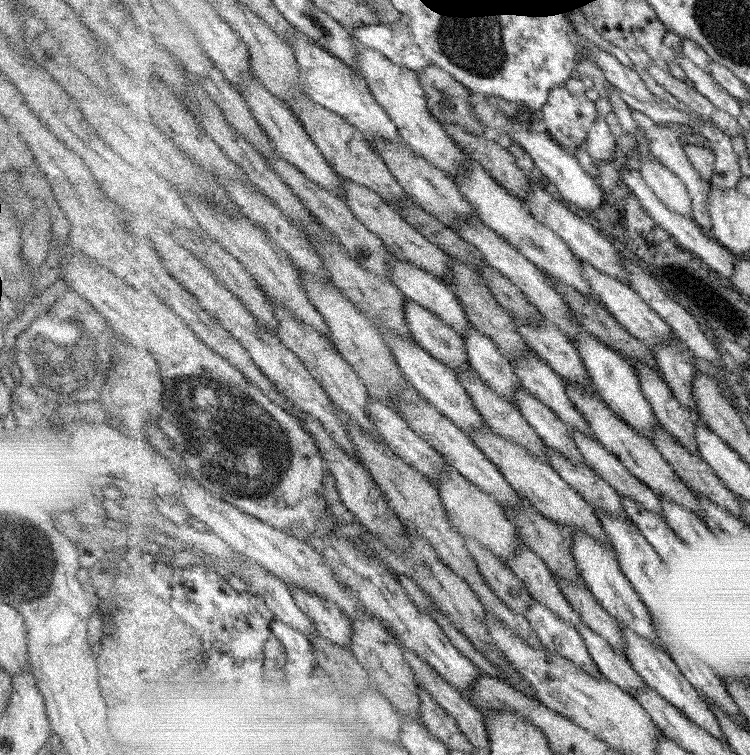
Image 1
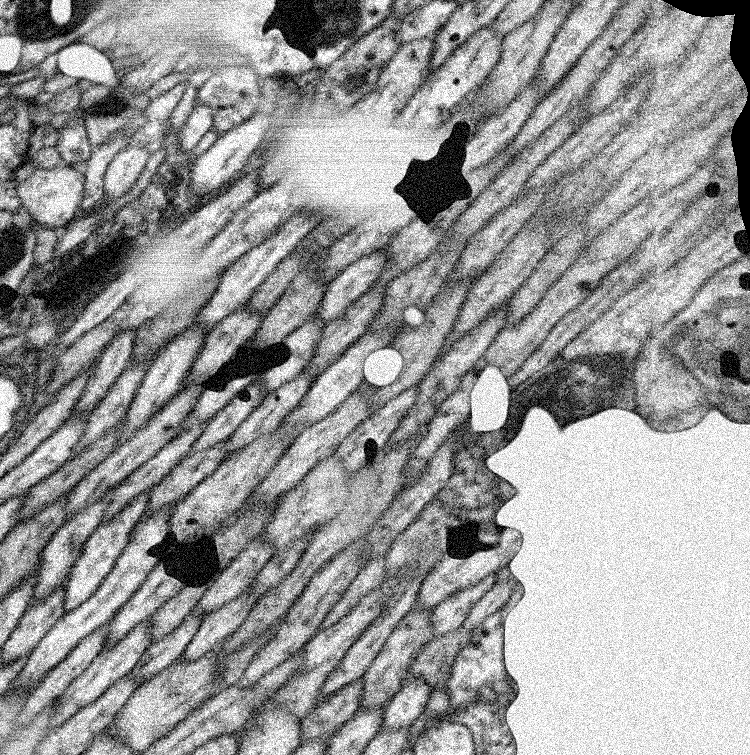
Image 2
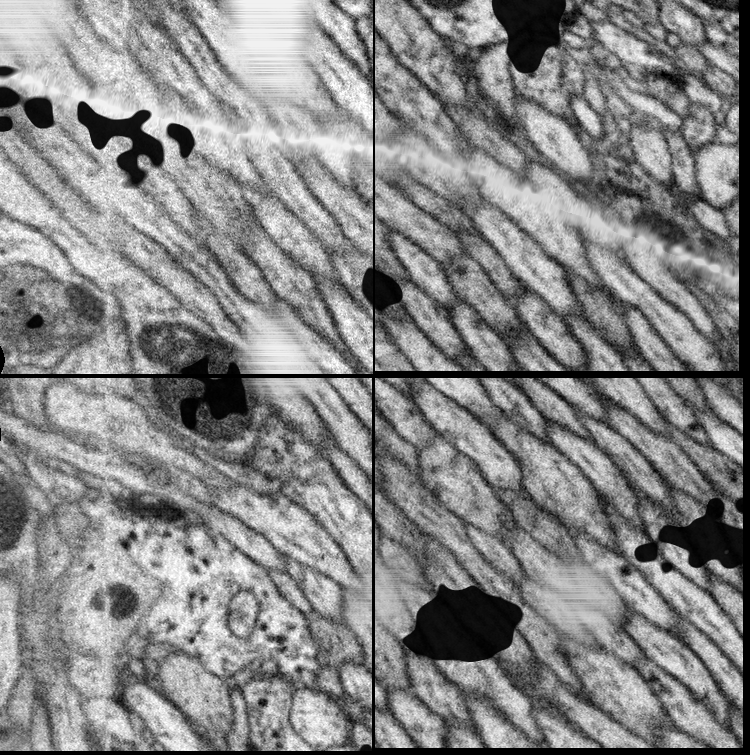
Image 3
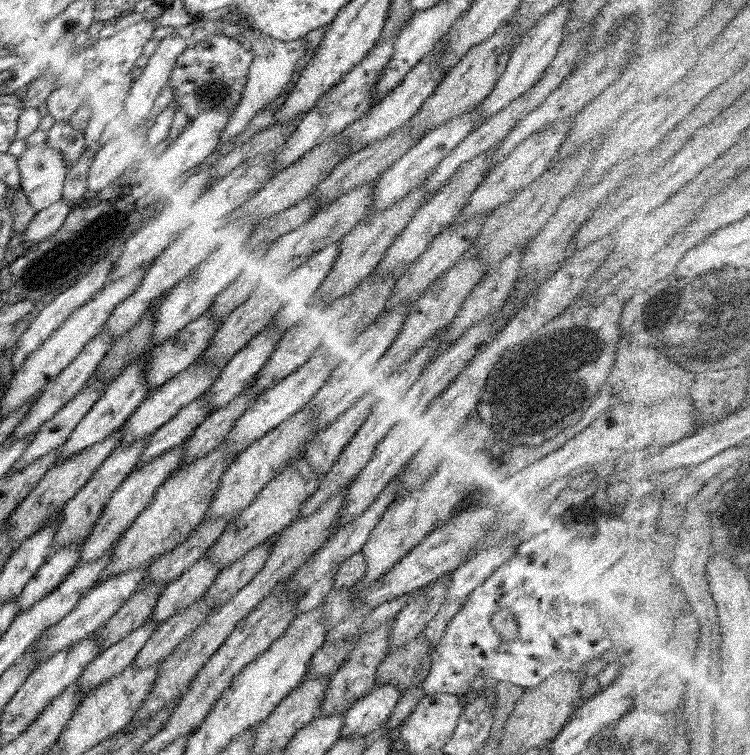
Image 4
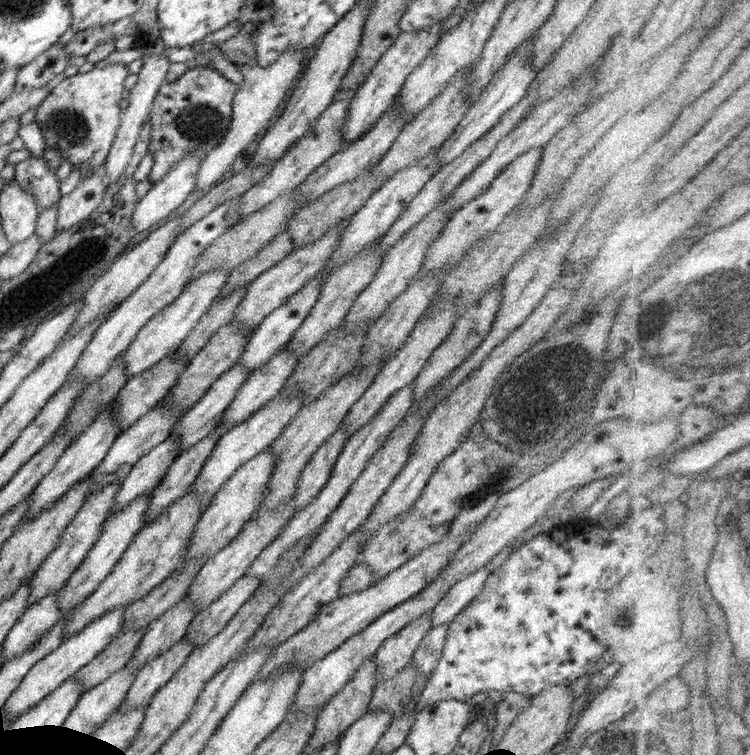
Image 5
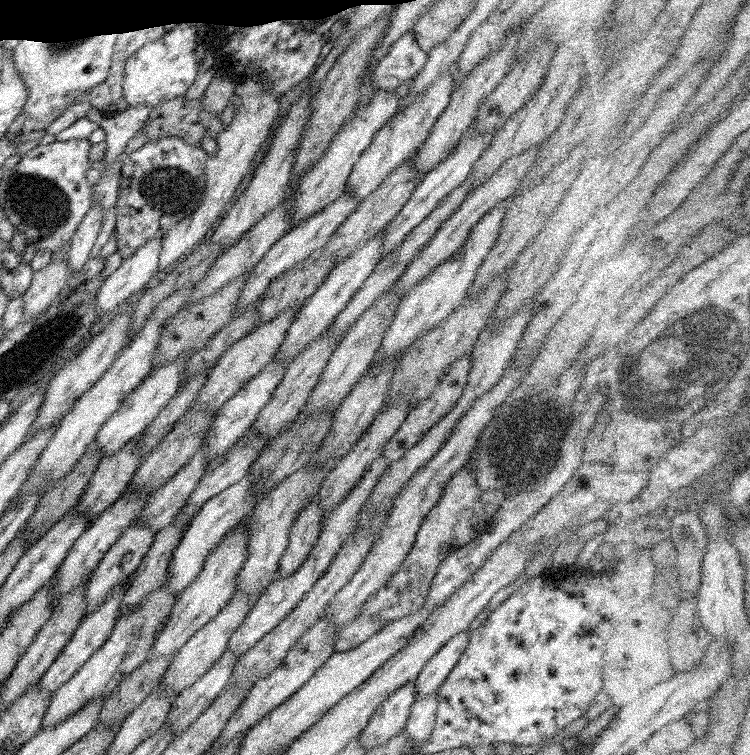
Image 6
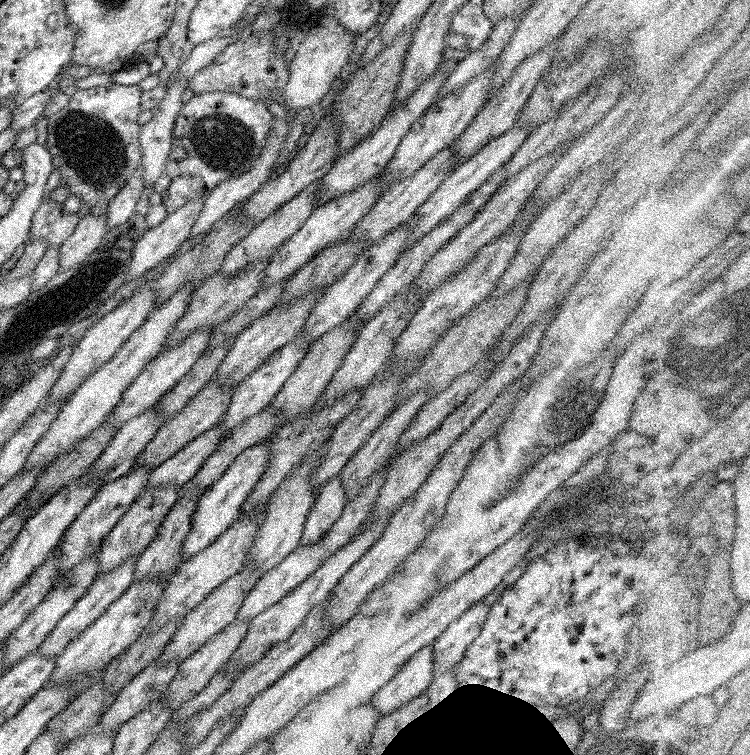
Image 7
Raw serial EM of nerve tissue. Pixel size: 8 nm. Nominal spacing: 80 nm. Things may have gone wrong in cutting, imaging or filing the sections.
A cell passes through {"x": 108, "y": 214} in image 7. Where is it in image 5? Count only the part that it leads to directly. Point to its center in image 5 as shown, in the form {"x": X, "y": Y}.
{"x": 155, "y": 70}

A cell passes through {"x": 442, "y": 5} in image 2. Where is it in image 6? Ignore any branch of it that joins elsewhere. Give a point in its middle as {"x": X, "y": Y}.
{"x": 404, "y": 61}

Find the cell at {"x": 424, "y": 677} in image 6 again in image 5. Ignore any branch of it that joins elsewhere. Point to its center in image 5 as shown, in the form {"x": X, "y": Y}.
{"x": 463, "y": 591}

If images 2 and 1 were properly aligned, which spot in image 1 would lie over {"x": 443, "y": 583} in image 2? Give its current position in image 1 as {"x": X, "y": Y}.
{"x": 349, "y": 608}

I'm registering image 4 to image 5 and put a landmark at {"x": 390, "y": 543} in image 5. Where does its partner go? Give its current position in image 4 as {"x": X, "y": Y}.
{"x": 396, "y": 531}

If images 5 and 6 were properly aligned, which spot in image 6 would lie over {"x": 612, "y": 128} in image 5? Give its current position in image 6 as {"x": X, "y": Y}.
{"x": 582, "y": 173}

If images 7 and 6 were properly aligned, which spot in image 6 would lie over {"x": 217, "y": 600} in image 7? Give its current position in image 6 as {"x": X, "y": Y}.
{"x": 195, "y": 650}

